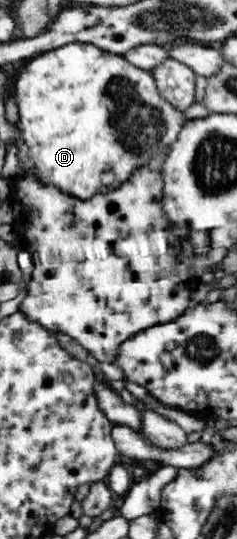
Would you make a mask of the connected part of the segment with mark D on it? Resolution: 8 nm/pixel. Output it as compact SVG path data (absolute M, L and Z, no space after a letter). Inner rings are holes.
M82 42L68 43L36 57L16 83L16 97L22 139L30 149L34 165L40 169L42 181L81 200L114 191L130 179L134 171L146 168L148 161L162 149L171 148L188 121L210 115L201 103L177 109L176 105L163 99L148 71L128 63L123 55Z

